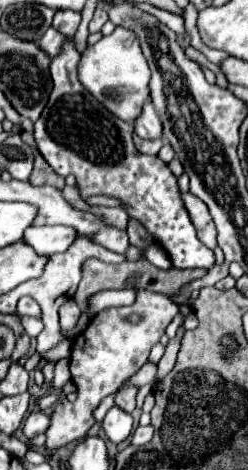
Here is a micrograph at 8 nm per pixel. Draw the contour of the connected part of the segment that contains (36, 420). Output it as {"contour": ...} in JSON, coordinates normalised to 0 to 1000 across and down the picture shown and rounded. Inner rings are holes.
{"contour":[[[165,872],[125,877],[101,889],[101,898],[93,898],[93,923],[101,923],[101,932],[133,932],[149,923],[173,923],[190,915],[190,894],[198,894],[198,885],[173,881]]]}

